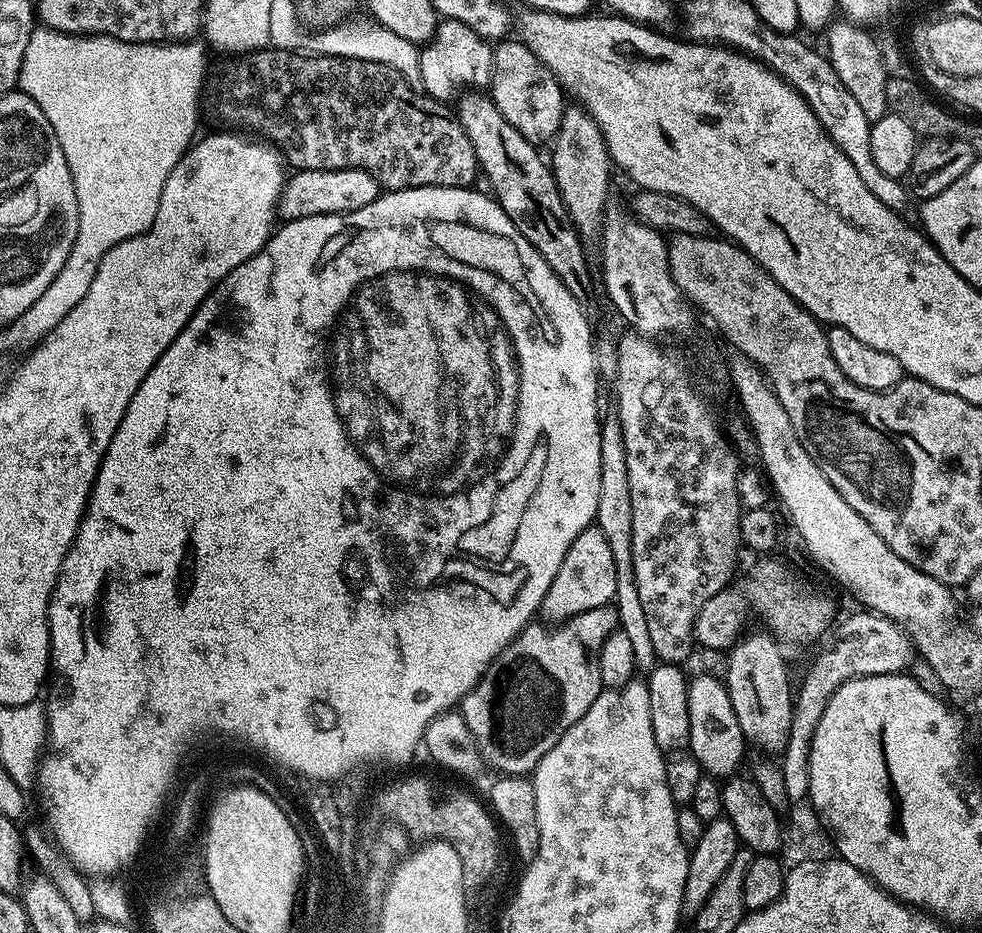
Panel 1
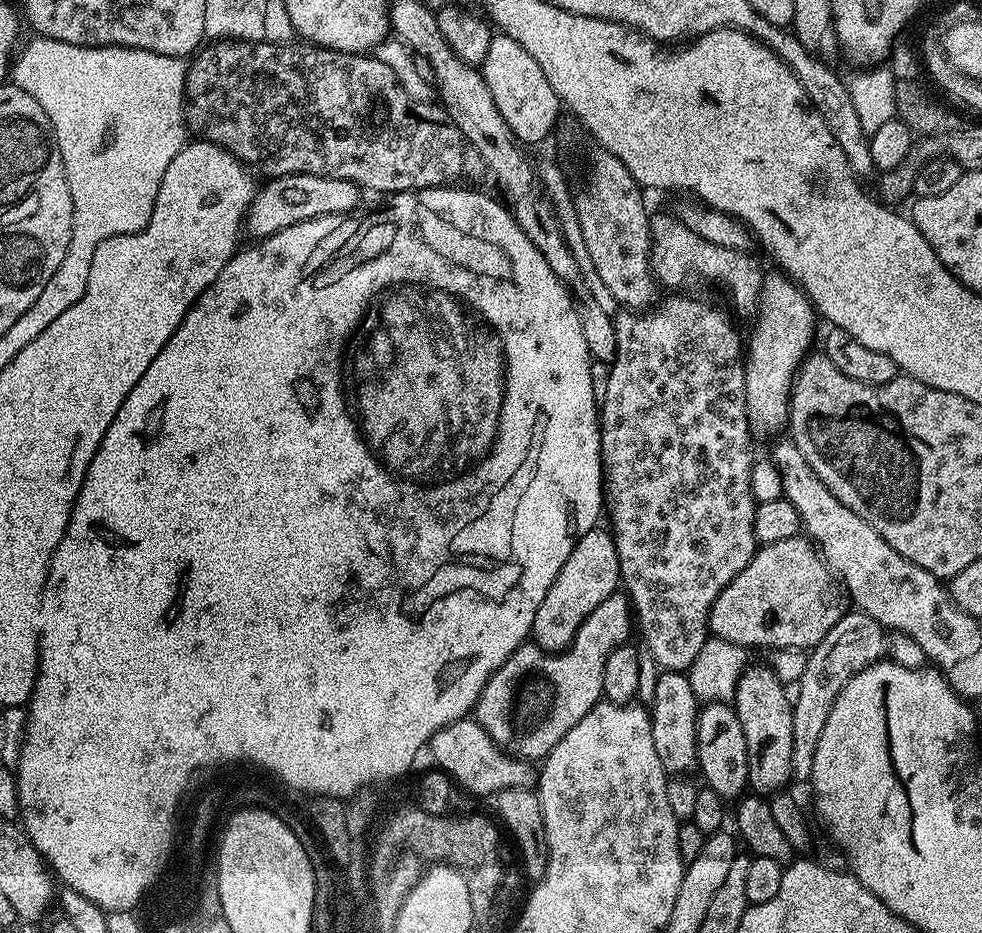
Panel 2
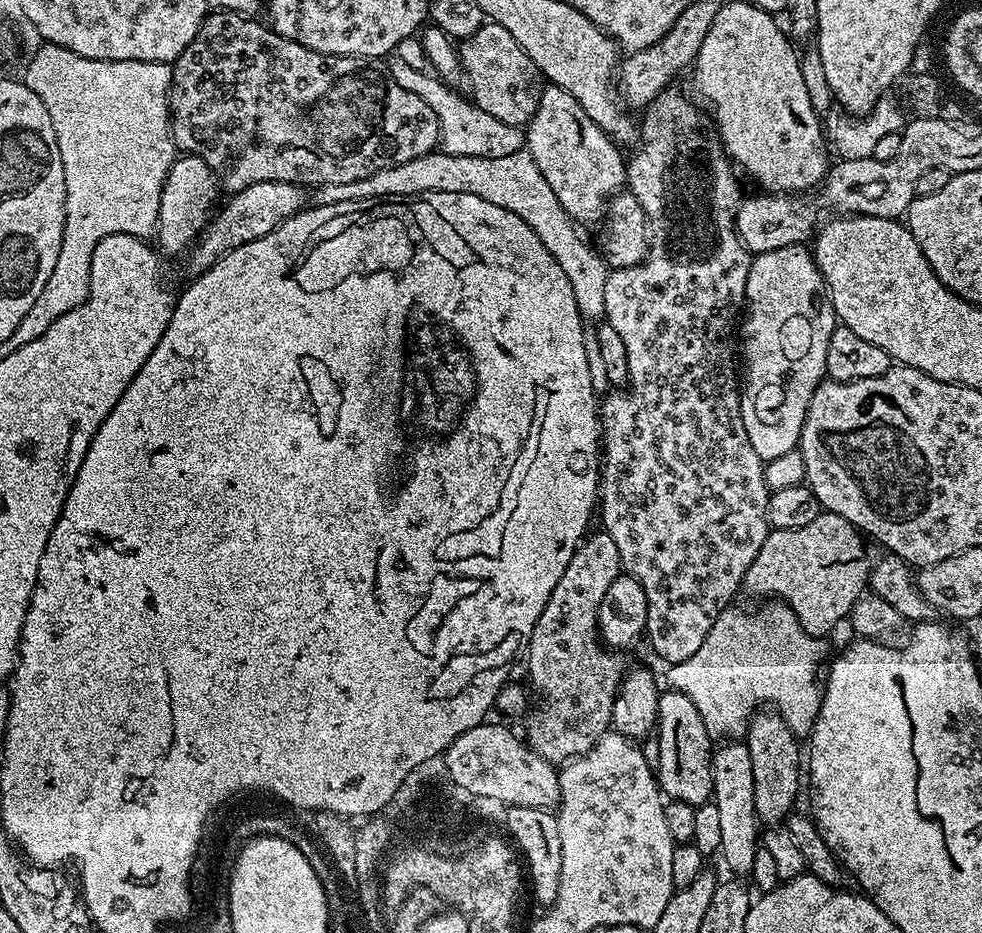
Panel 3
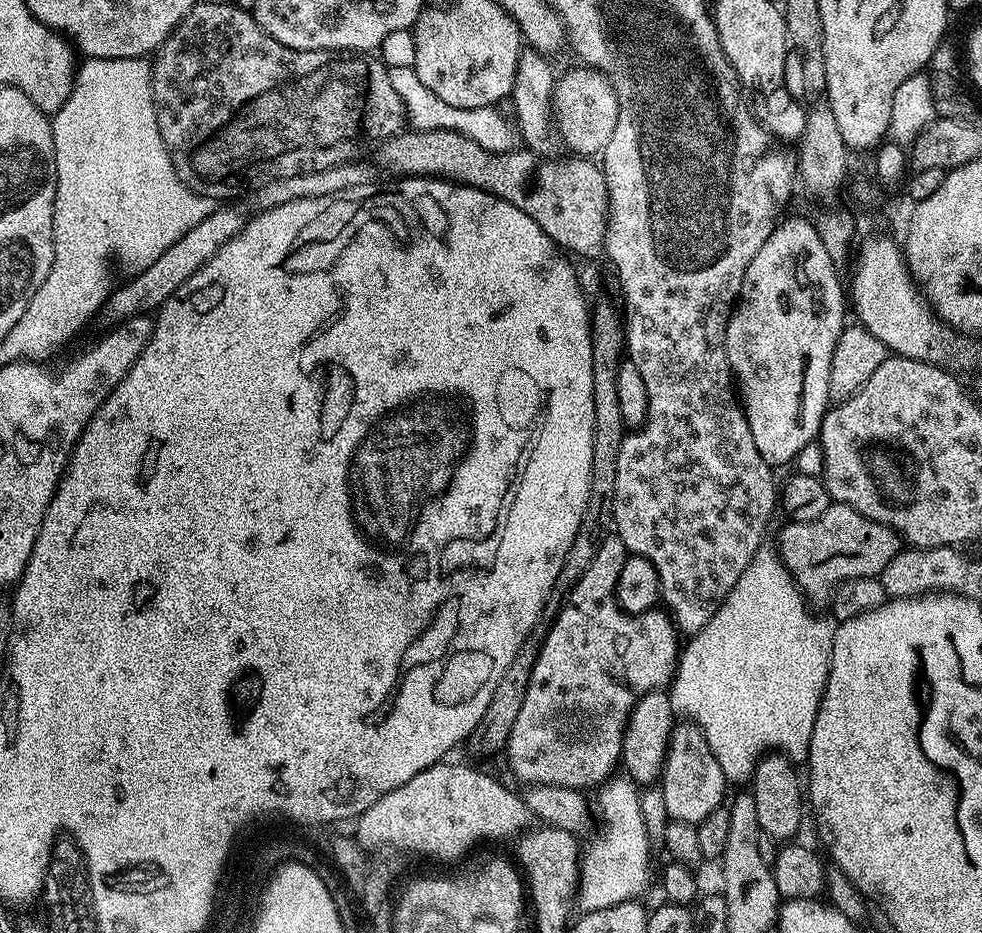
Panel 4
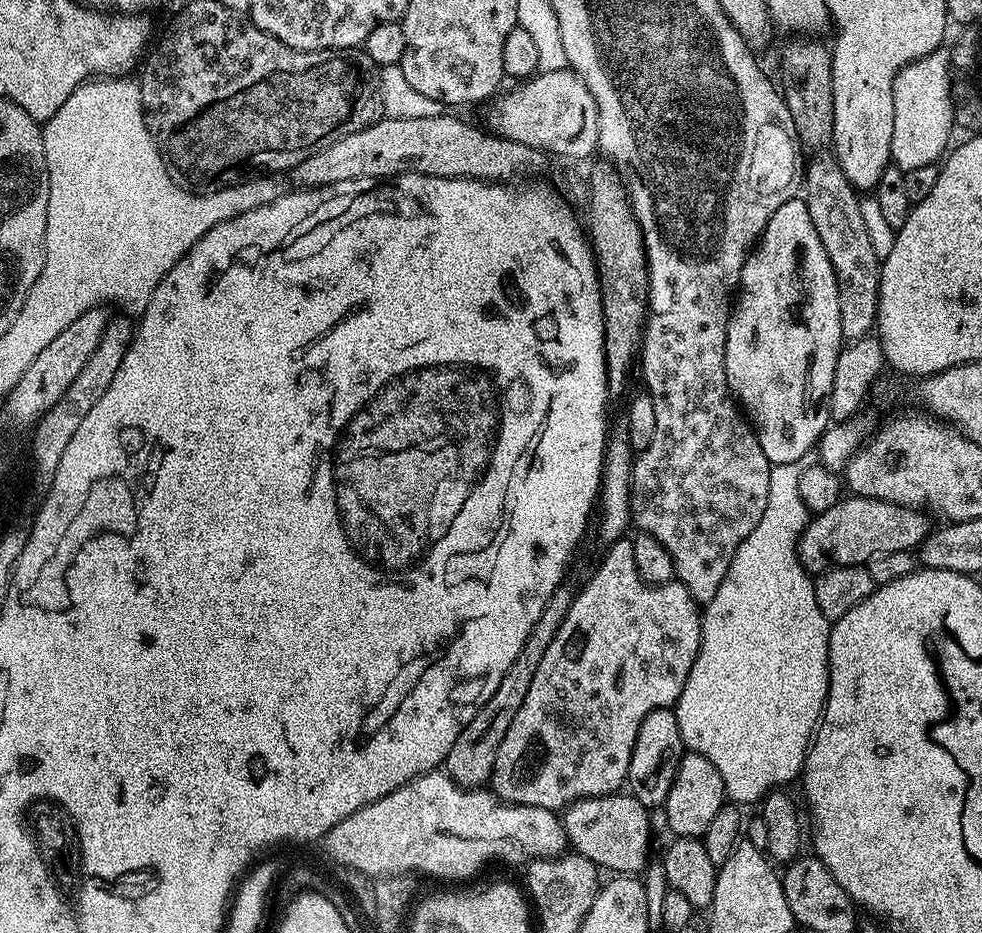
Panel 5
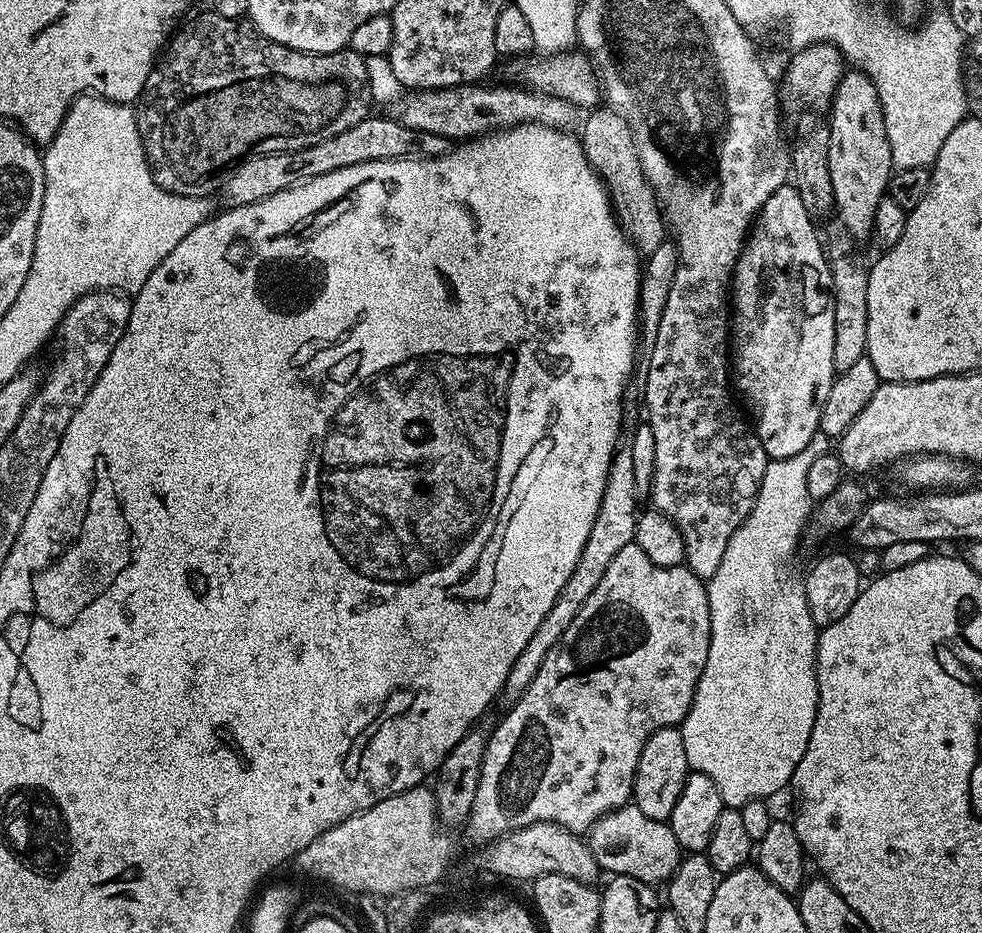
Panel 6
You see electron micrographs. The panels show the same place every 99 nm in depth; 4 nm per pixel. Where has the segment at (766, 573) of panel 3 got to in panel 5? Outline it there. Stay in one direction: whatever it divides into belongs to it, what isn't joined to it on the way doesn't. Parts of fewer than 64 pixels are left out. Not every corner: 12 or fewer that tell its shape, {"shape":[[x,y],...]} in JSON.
{"shape":[[848,494],[796,544],[810,574],[916,550],[929,513]]}

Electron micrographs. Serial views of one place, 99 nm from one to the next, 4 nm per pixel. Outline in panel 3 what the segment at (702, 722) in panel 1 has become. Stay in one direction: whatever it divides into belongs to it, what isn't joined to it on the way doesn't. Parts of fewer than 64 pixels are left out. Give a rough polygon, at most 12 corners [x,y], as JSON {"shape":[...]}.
{"shape":[[744,742],[713,751],[711,803],[718,806],[719,859],[744,878],[762,825]]}

